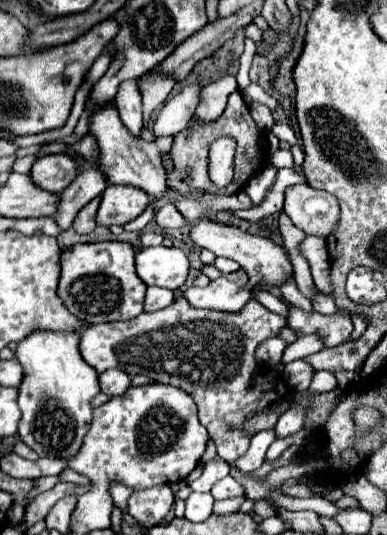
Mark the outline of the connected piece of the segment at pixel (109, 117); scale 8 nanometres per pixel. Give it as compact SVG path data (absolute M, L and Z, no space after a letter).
M105 104L91 114L89 134L95 136L95 140L99 144L99 152L101 152L99 166L107 174L109 184L137 186L153 198L161 198L167 192L165 168L161 164L161 156L171 148L173 136L167 136L167 138L161 138L161 140L155 140L155 142L145 142L145 140L139 140L139 138L131 136L131 132L121 122L115 104Z

